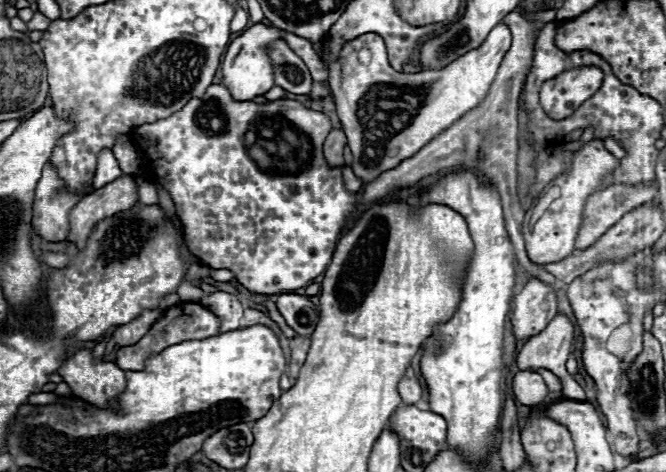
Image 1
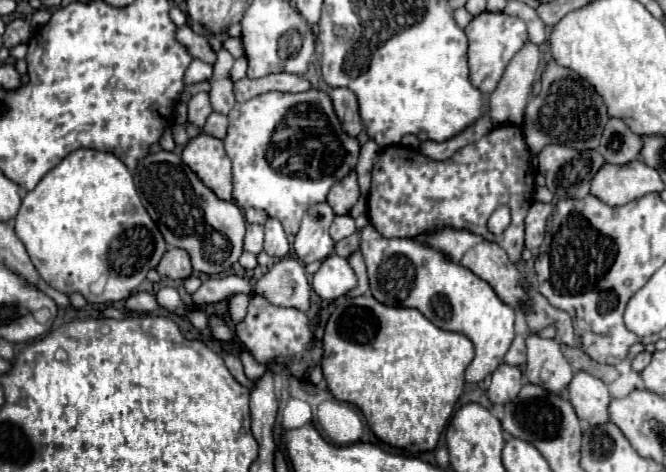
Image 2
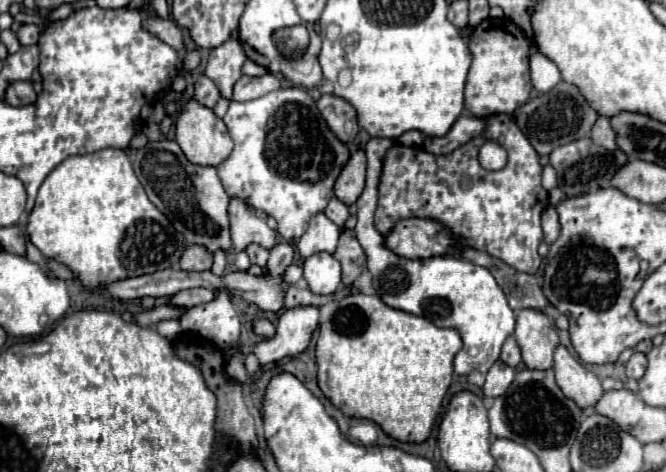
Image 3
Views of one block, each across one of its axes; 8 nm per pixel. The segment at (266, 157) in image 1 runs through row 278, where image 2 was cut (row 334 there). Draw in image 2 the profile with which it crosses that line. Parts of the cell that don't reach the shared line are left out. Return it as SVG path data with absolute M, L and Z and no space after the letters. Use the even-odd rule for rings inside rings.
M256 294L250 298L244 322L236 326L236 336L258 362L262 364L284 362L290 368L290 372L302 380L306 380L304 376L306 368L320 364L322 358L322 342L314 338L314 330L310 328L310 320L306 318L304 312L294 308L278 308Z

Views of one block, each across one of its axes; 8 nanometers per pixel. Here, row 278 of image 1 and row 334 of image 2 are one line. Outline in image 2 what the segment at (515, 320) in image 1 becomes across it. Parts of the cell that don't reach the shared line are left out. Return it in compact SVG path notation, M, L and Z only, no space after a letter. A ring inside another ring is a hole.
M528 334L526 338L528 362L526 362L526 380L538 384L550 392L562 392L572 380L572 368L566 362L560 344L552 338L540 338L538 334Z

